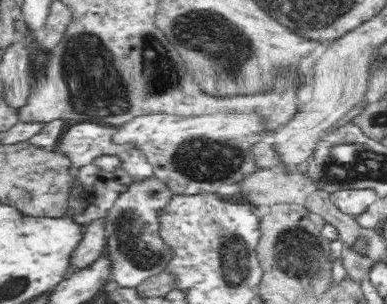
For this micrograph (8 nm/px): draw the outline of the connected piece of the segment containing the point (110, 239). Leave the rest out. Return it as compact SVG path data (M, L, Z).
M153 176L144 181L134 180L129 188L115 201L109 209L104 226L105 237L107 238L106 254L110 258L112 278L118 286L137 286L150 276L155 276L165 271L167 264L172 260L173 252L169 246L160 238L159 216L171 198L171 189Z

